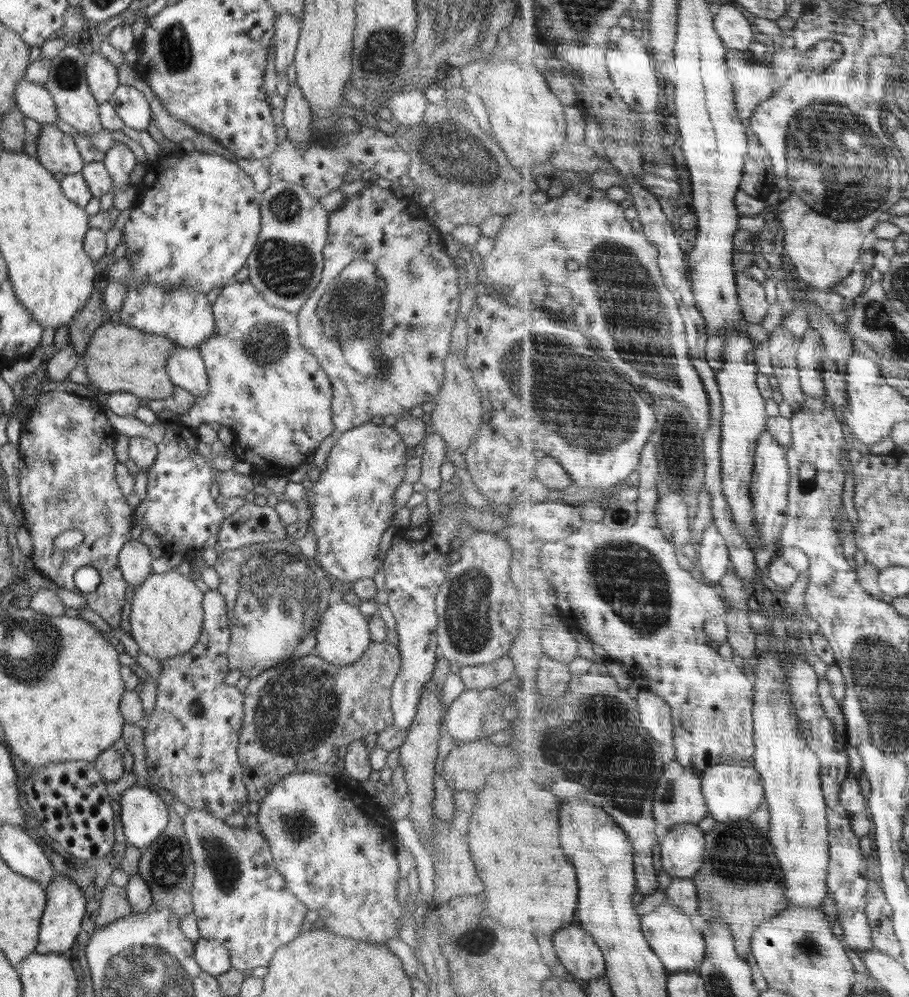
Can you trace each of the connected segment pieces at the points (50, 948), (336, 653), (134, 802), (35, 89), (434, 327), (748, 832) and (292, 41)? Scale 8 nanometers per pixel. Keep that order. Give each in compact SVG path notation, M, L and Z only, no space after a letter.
M63 875L56 876L48 886L47 904L41 917L39 929L39 942L35 952L38 954L56 953L62 954L74 946L78 935L81 932L81 925L84 916L86 916L86 899L83 896L79 885L74 883L70 877Z
M344 600L330 601L320 619L316 630L316 650L313 654L318 655L326 662L336 665L338 668L356 662L371 643L369 624L365 614L352 604Z
M134 784L120 796L120 820L127 842L144 849L166 830L168 826L169 799L142 786Z
M24 78L16 88L14 99L16 99L18 110L26 118L32 118L41 126L48 124L48 126L63 127L56 103L44 86L33 84Z
M371 183L354 196L346 197L345 203L340 208L329 213L328 234L323 248L321 279L312 294L304 301L302 309L298 311L297 319L301 343L306 350L309 350L316 357L330 380L333 394L331 422L336 433L346 433L356 426L371 422L375 416L384 418L392 415L404 418L411 408L435 400L445 378L444 360L452 352L452 328L454 328L454 318L459 314L458 278L458 268L454 266L454 261L446 253L443 235L430 224L424 207L414 200L413 195L398 197L390 188L384 189Z
M750 818L720 822L707 832L707 853L704 868L695 876L699 890L699 915L707 921L726 920L734 934L736 949L746 961L752 952L752 938L761 925L781 916L791 906L787 896L786 874L771 834Z
M282 13L277 15L274 28L273 45L276 47L274 62L279 76L276 89L285 99L290 91L289 82L293 79L291 67L299 40L300 20L290 14Z

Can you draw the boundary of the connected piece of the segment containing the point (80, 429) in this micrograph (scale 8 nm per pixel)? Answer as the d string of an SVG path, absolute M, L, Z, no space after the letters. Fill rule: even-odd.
M55 389L41 393L36 397L35 404L36 407L31 411L30 416L27 418L26 422L23 424L23 428L20 430L20 444L17 445L17 450L19 451L20 456L20 466L18 467L20 501L18 506L22 508L22 512L24 514L24 526L26 530L28 530L33 542L32 553L30 556L32 564L34 565L34 569L36 569L45 578L52 580L54 584L57 584L59 587L64 587L66 590L76 590L77 592L78 590L75 588L73 579L74 574L82 566L92 566L93 568L96 568L96 570L100 572L100 584L98 584L98 588L95 590L94 594L84 594L84 599L88 602L88 607L92 608L96 614L102 616L109 626L120 627L122 620L122 606L124 606L124 602L126 602L127 582L120 573L120 568L118 567L118 556L120 555L124 544L131 539L132 527L135 523L135 511L132 511L132 508L130 508L126 503L127 500L124 498L117 484L116 474L114 474L117 464L114 448L115 439L118 433L116 433L116 430L114 430L114 428L109 424L104 410L95 398L89 399L81 395L76 395L75 393ZM64 530L80 530L80 532L82 532L84 535L84 558L78 558L78 556L76 556L76 547L74 547L74 558L67 558L67 550L62 550L54 545L54 538L56 538L58 534L62 534Z

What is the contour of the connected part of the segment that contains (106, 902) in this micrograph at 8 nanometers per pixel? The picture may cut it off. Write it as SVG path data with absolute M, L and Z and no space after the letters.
M112 882L104 886L100 911L96 917L98 928L108 927L112 922L129 916L133 912L126 896L125 889Z

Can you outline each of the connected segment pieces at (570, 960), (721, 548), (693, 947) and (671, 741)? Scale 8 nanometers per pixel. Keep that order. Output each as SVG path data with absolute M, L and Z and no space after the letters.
M580 924L554 936L560 961L578 980L604 979L608 968L604 951Z
M716 522L706 528L697 552L696 563L704 576L715 584L720 584L729 574L733 561L726 537Z
M669 900L652 913L643 916L643 932L670 973L695 971L696 968L700 970L707 960L708 944L704 930L696 928L692 916Z
M642 688L637 698L640 706L641 718L648 732L662 743L667 758L675 757L675 724L673 709L666 698Z

